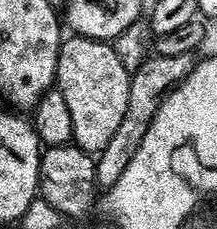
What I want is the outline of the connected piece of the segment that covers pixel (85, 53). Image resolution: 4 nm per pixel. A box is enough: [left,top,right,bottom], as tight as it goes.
[56,35,133,155]

